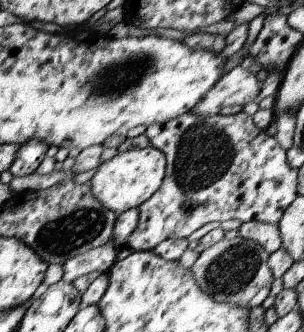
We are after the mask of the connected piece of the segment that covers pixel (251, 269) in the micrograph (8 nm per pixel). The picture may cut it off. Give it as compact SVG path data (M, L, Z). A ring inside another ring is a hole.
M222 239L208 247L191 268L201 291L212 295L215 301L227 302L246 307L252 310L262 306L264 300L270 295L272 283L275 278L270 270L268 254L258 243L242 239Z

